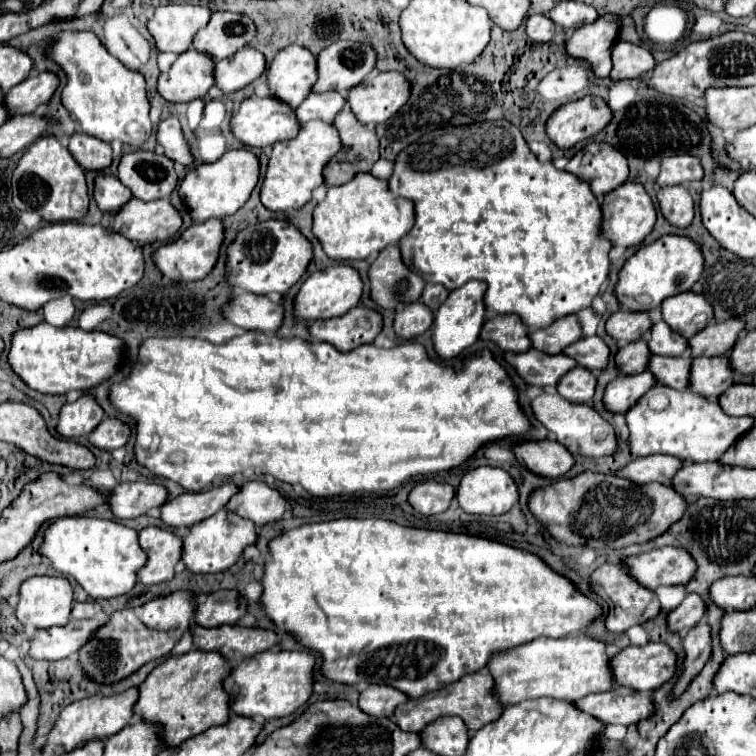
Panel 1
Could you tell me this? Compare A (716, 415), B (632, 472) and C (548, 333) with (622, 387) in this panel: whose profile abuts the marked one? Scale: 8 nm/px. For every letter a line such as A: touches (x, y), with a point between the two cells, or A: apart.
A: touches (639, 398)
B: apart
C: apart

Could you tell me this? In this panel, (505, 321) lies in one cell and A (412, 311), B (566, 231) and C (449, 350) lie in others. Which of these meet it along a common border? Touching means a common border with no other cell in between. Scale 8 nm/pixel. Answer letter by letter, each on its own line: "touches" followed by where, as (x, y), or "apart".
A: apart
B: touches (513, 314)
C: touches (481, 327)

